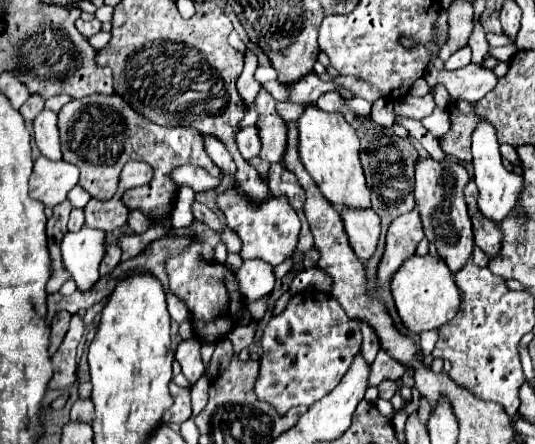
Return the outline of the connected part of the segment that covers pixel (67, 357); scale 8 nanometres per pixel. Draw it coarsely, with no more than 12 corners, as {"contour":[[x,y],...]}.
{"contour":[[74,314],[70,330],[52,356],[48,390],[76,384],[76,346],[84,323]]}

